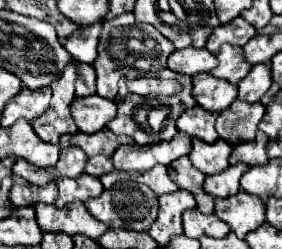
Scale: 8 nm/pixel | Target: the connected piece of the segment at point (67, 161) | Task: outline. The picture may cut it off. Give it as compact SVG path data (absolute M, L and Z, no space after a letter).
M65 148L59 158L59 178L63 176L75 178L83 174L85 164L87 164L87 156L81 148Z

